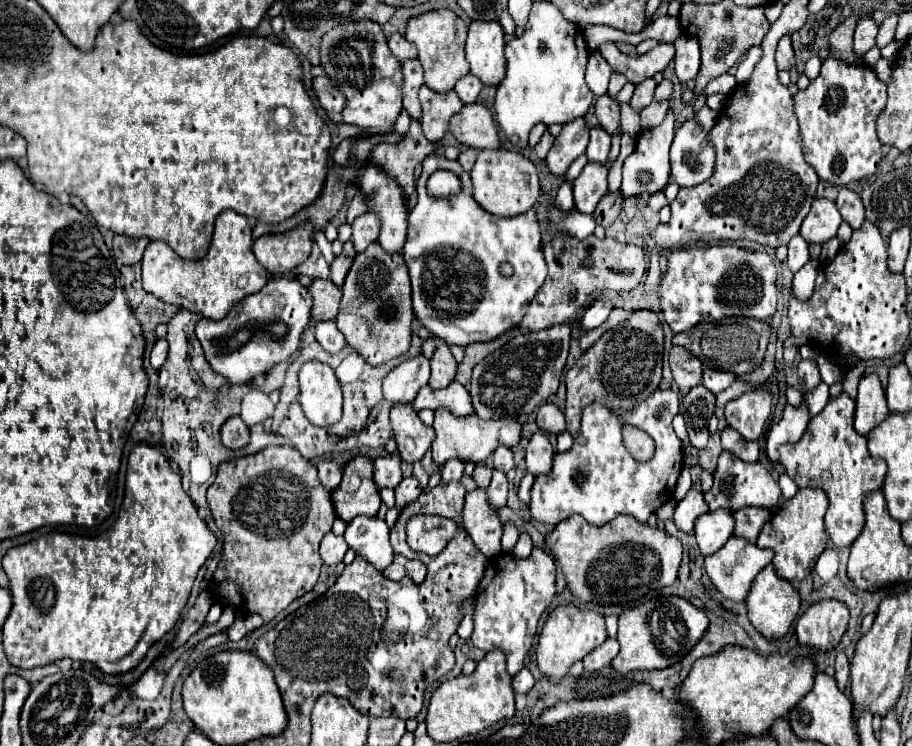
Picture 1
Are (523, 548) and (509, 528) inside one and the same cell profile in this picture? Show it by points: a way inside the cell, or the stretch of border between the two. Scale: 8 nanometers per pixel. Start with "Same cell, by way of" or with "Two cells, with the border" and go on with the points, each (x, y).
Two cells, with the border (510, 553), (511, 549), (513, 549), (513, 547), (515, 547), (515, 545), (517, 544), (517, 541), (519, 541), (520, 534)

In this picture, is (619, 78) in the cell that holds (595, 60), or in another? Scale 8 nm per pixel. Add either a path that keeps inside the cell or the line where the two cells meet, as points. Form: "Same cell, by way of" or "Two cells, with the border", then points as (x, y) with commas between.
Two cells, with the border (608, 93), (608, 86), (613, 71)

